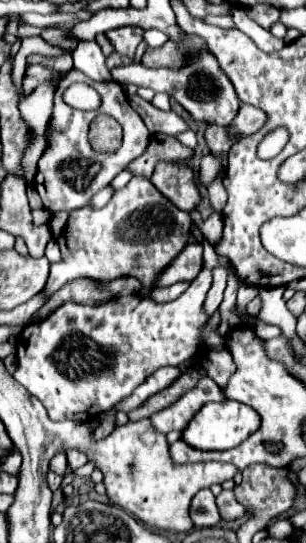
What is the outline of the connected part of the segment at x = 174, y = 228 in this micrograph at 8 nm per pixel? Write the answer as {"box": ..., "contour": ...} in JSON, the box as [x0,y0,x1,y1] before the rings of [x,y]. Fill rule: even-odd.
{"box":[43,177,191,301],"contour":[[[133,177],[123,189],[113,193],[103,209],[91,211],[83,207],[71,213],[55,213],[55,217],[49,219],[49,227],[63,251],[61,261],[51,263],[43,295],[49,301],[63,285],[87,277],[97,281],[131,275],[137,277],[145,289],[151,289],[151,281],[155,281],[159,269],[167,267],[187,243],[191,225],[191,215],[171,205],[171,201],[167,201],[149,179],[143,181],[143,177]]]}

